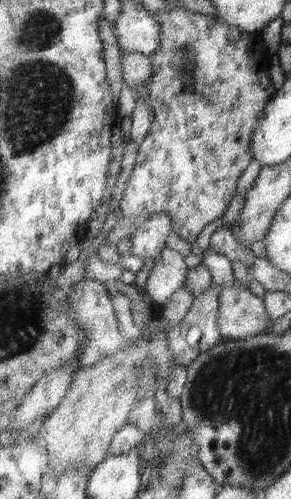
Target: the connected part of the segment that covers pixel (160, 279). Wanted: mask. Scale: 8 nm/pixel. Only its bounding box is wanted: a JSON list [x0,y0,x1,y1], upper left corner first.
[143,248,189,306]

